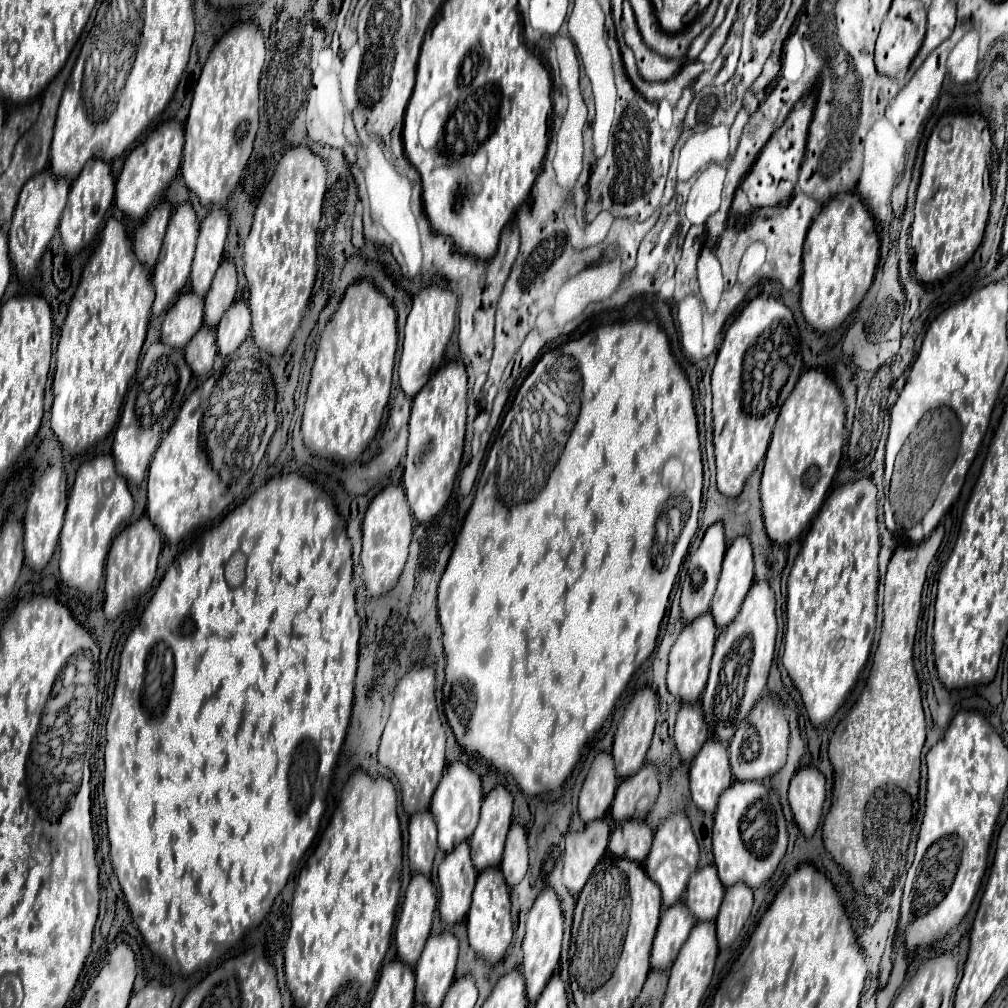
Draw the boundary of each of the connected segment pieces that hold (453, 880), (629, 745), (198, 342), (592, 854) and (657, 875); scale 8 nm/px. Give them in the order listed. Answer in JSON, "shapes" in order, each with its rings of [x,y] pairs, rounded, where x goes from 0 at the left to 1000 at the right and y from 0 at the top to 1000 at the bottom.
{"shapes":[[[[465,836],[453,838],[436,858],[436,906],[438,914],[451,918],[463,910],[473,864],[467,866]]],[[[640,682],[636,684],[628,695],[622,699],[620,709],[614,717],[614,723],[610,727],[610,735],[608,735],[608,753],[610,753],[610,763],[612,769],[616,773],[630,769],[630,765],[634,765],[638,761],[642,743],[646,739],[646,731],[648,731],[648,723],[650,723],[650,715],[652,715],[652,689]]],[[[199,324],[193,336],[184,344],[184,356],[186,362],[189,364],[191,372],[203,372],[209,368],[211,358],[215,352],[215,342],[213,342],[213,328]]],[[[598,813],[582,816],[578,824],[563,826],[563,838],[559,846],[559,878],[566,884],[566,888],[572,890],[576,886],[578,878],[602,842],[604,828],[606,822]]],[[[670,807],[666,811],[662,811],[662,814],[652,822],[646,846],[640,854],[642,868],[656,880],[658,900],[666,900],[666,898],[676,894],[676,890],[682,882],[684,870],[691,862],[691,856],[693,856],[693,836],[688,828],[688,822],[686,822],[686,816],[684,816],[682,809],[680,807]]]]}

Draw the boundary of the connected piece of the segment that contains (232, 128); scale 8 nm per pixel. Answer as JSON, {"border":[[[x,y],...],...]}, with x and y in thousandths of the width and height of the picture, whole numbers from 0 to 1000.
{"border":[[[239,23],[211,47],[191,90],[184,122],[180,174],[199,203],[225,201],[251,152],[257,126],[257,76],[263,63],[263,39],[251,23]]]}

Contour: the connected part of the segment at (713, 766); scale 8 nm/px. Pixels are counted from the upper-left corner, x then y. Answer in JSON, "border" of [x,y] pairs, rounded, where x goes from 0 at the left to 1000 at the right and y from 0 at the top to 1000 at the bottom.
{"border":[[[703,733],[686,757],[684,775],[688,797],[699,807],[709,807],[713,789],[727,775],[721,739],[711,733]]]}

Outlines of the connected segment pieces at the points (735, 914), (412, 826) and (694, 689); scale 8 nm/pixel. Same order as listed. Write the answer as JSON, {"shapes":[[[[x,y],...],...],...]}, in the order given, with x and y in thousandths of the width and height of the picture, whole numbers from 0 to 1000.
{"shapes":[[[[731,876],[719,884],[719,892],[711,910],[711,932],[713,941],[723,941],[733,930],[739,914],[747,902],[747,882],[739,876]]],[[[426,805],[408,809],[406,814],[406,856],[412,866],[428,868],[434,846],[434,820]]],[[[705,608],[695,610],[693,614],[686,616],[670,636],[666,650],[664,650],[664,666],[662,666],[662,684],[666,689],[670,689],[678,697],[691,697],[699,680],[701,680],[701,670],[703,670],[703,658],[707,650],[711,634],[711,622],[707,616]]]]}

